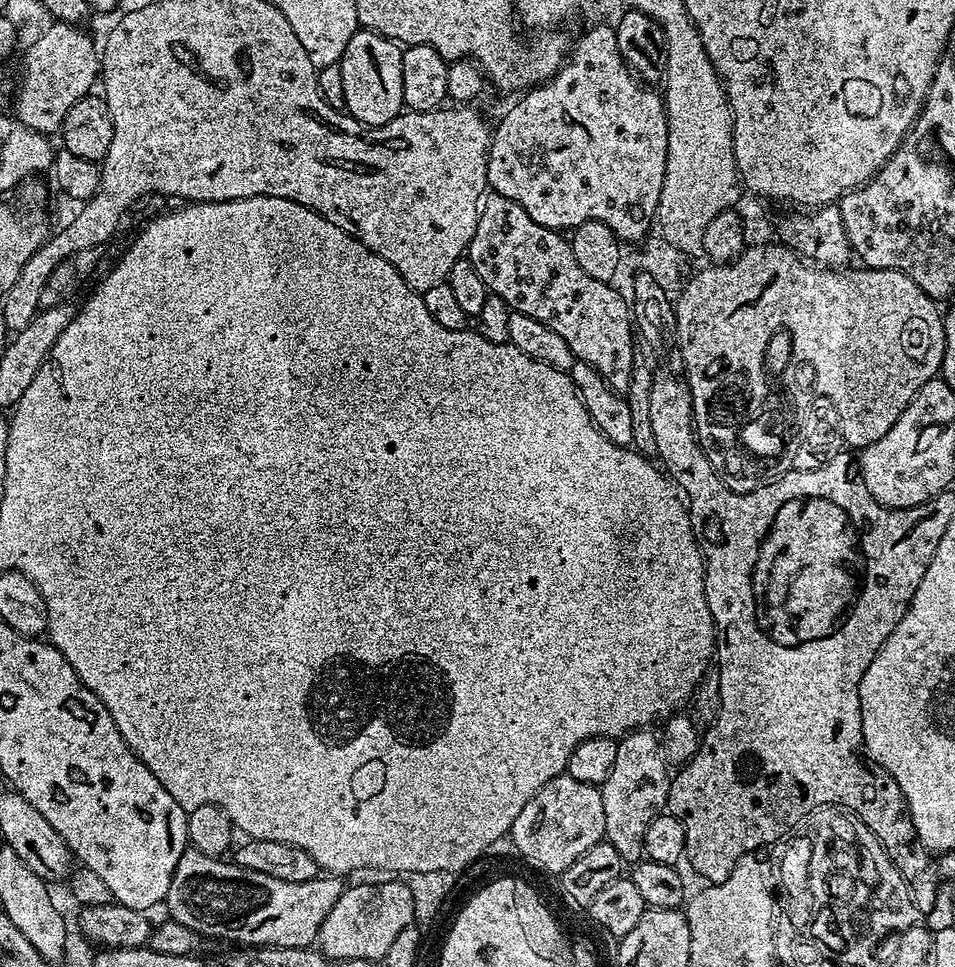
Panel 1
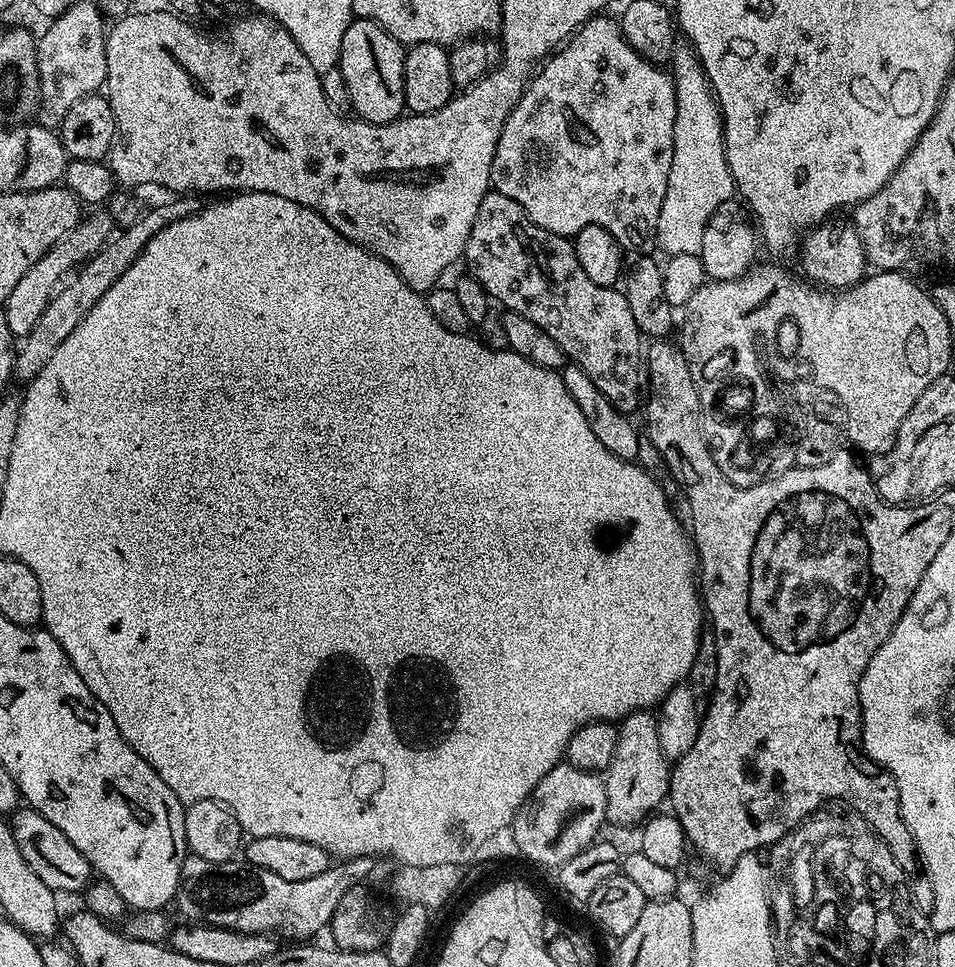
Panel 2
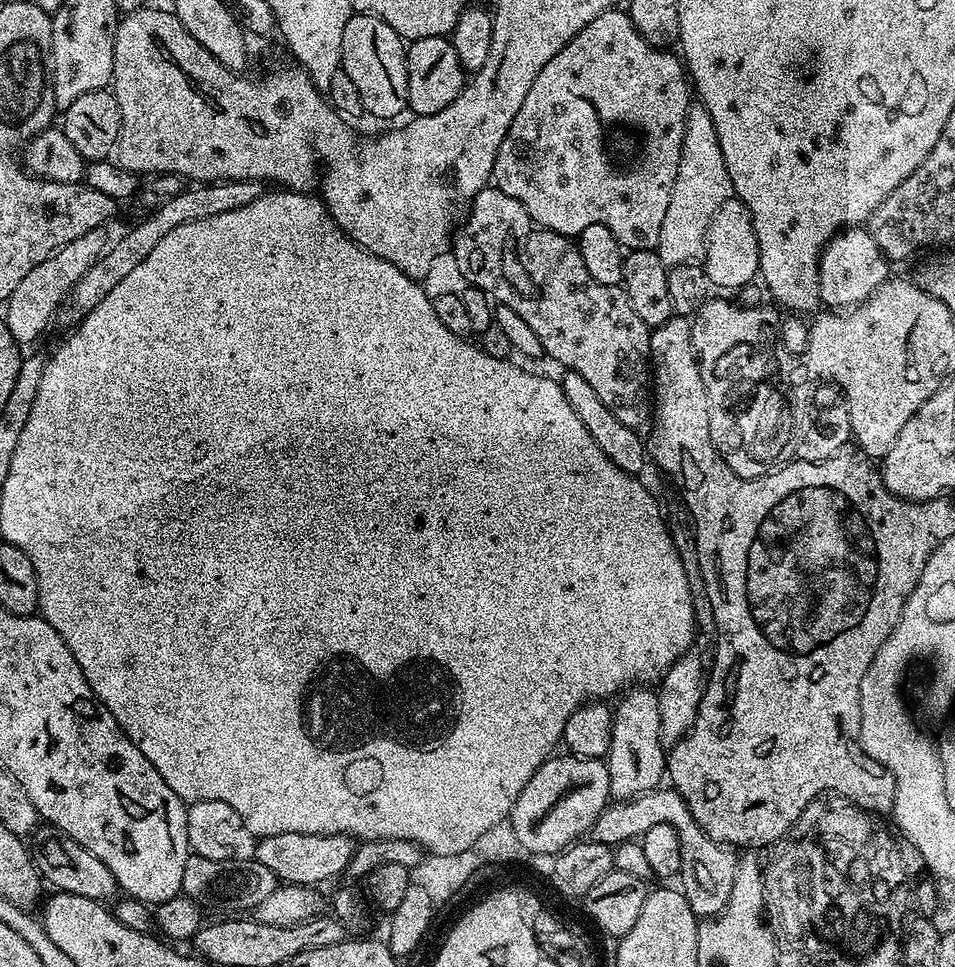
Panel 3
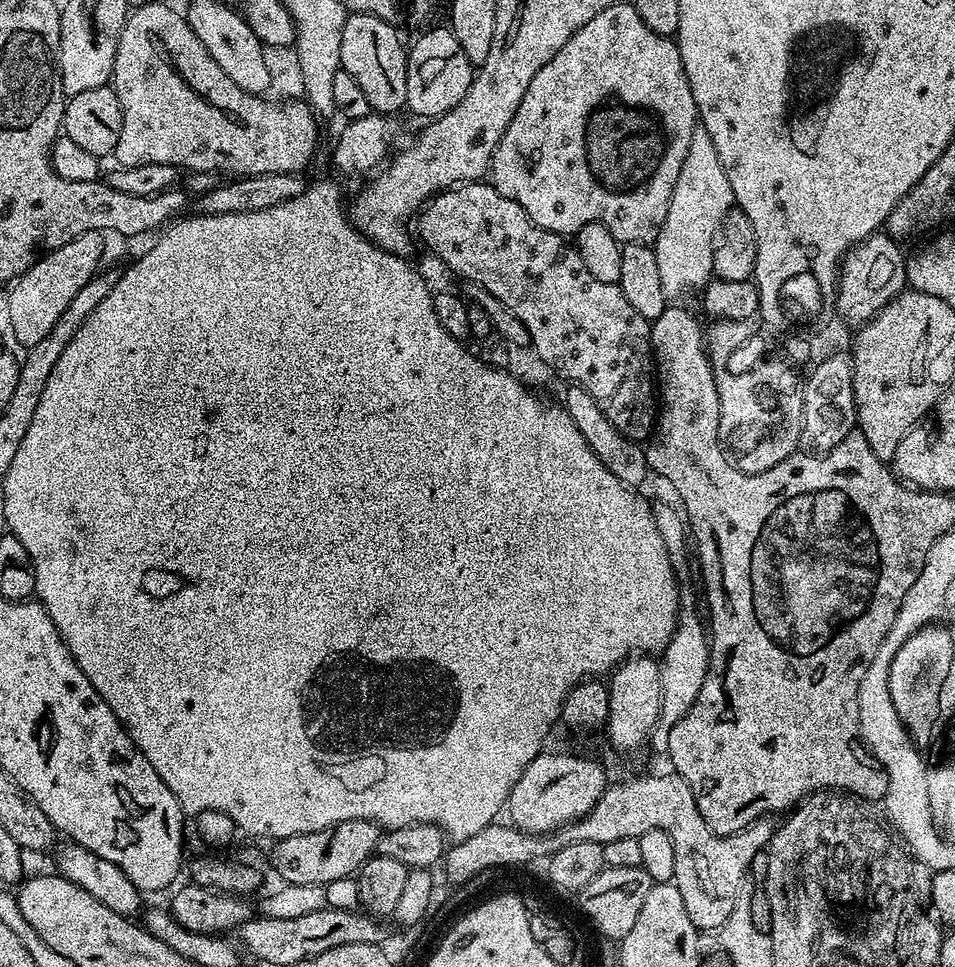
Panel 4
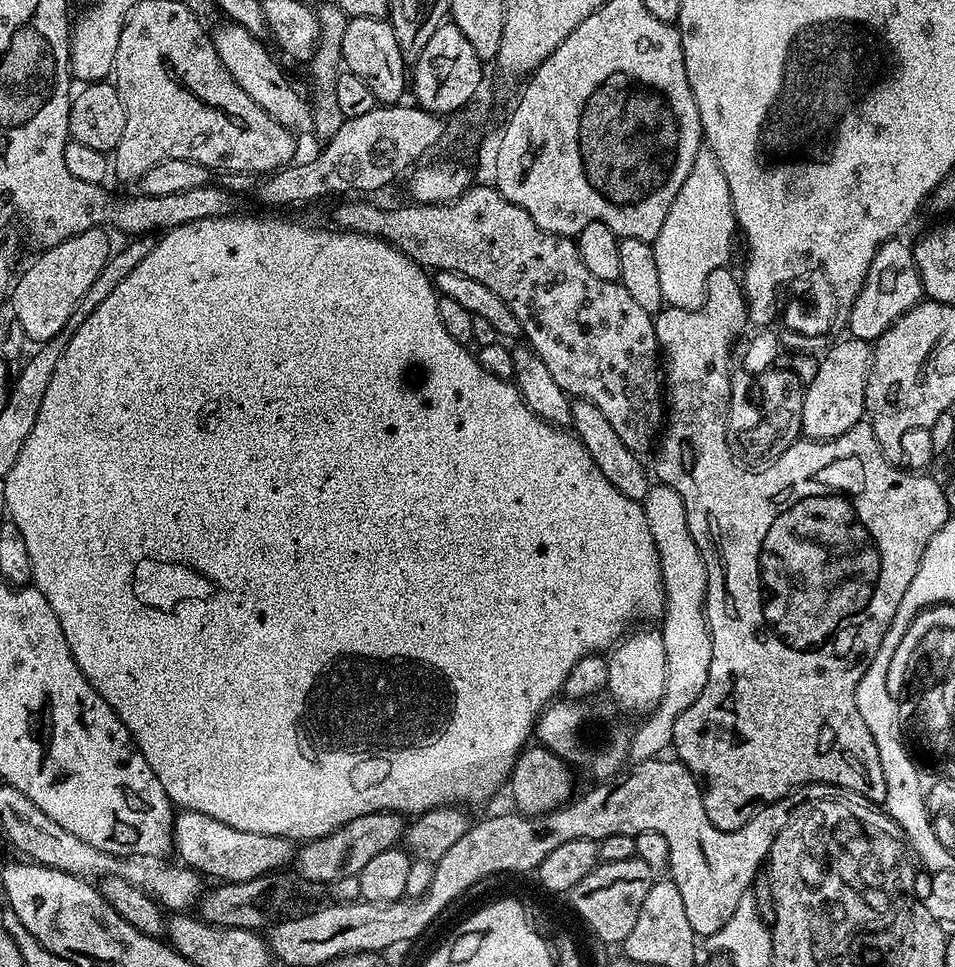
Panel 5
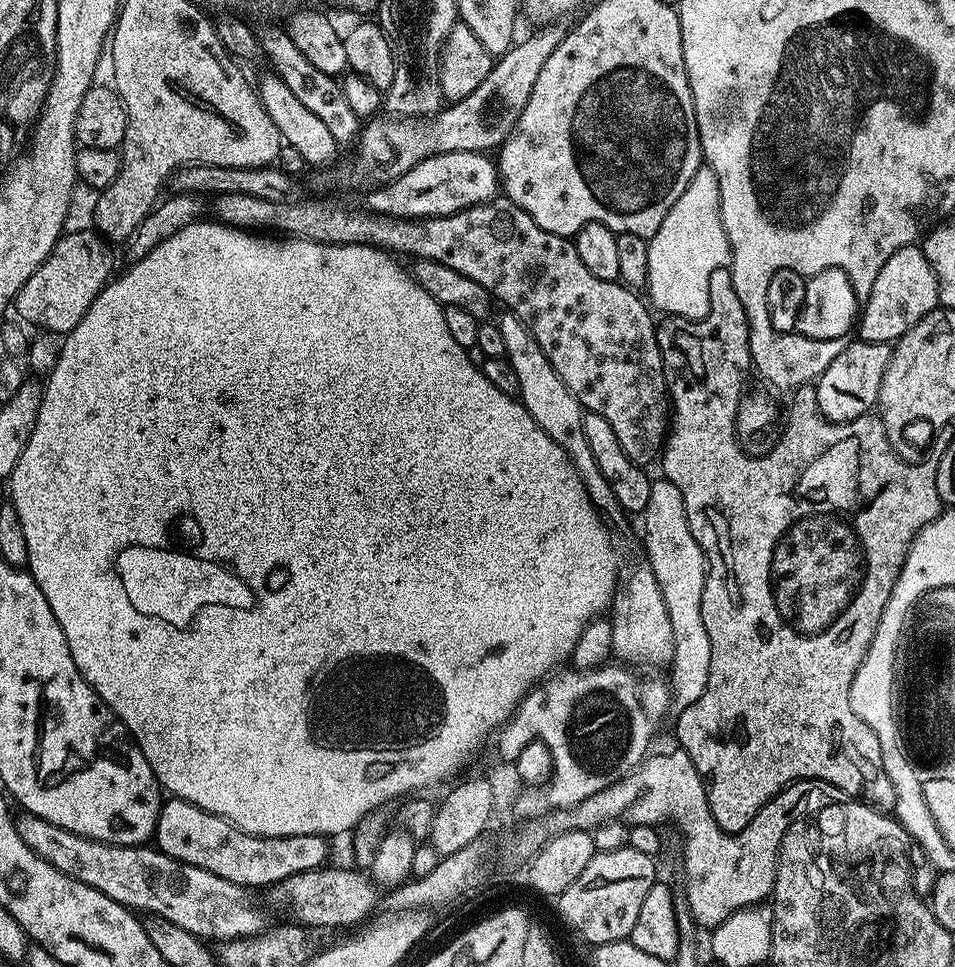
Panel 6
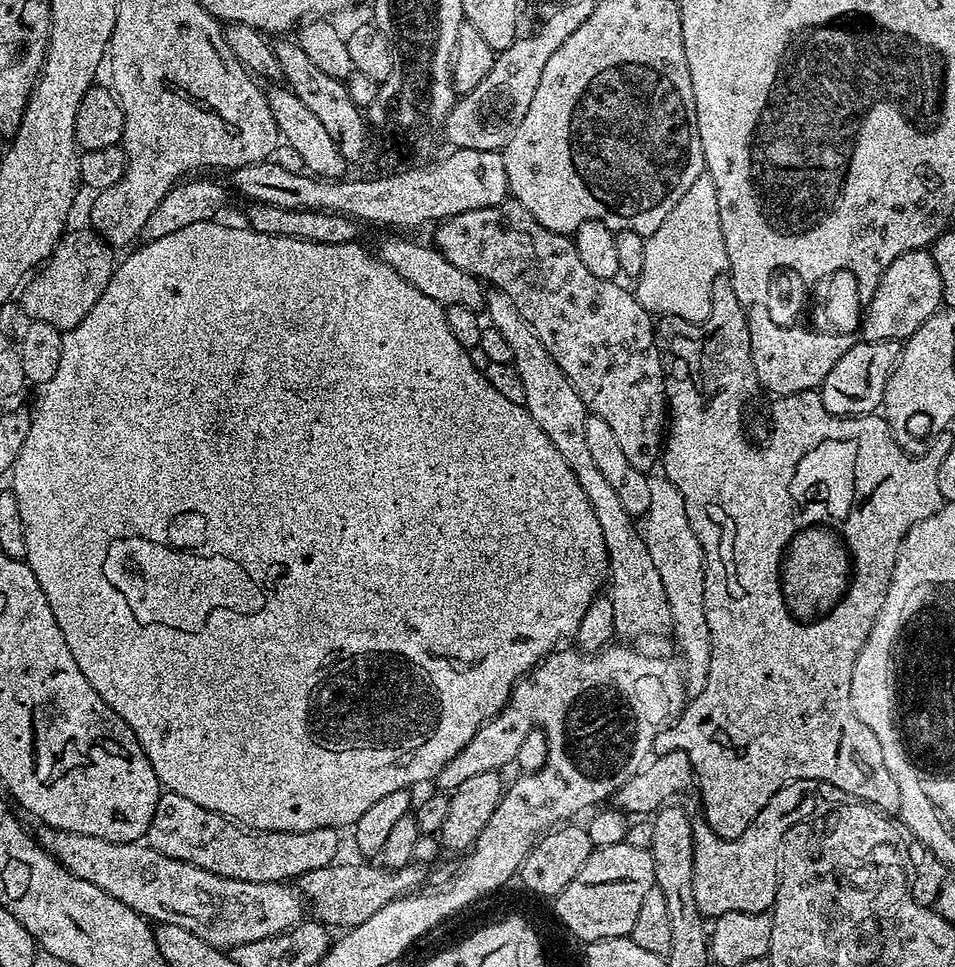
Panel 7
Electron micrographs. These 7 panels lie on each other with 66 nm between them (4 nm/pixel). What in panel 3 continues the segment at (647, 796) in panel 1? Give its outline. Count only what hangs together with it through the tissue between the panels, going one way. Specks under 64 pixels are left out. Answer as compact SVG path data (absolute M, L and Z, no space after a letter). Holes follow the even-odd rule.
M636 686L625 691L619 700L620 705L615 705L612 717L612 737L606 763L612 796L631 798L661 787L666 776L666 747L660 741L657 693L651 687Z

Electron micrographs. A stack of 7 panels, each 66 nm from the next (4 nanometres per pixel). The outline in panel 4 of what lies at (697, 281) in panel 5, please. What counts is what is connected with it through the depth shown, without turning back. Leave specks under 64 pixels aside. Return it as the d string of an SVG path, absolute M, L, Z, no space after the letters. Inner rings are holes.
M697 127L694 138L690 138L686 162L682 162L682 170L674 186L670 210L666 210L666 222L662 222L662 230L654 245L658 274L668 297L676 298L695 288L703 289L713 279L713 249L724 218L733 204L730 178L726 178L722 158L718 158L718 150L714 150L714 142L710 142L707 130Z

